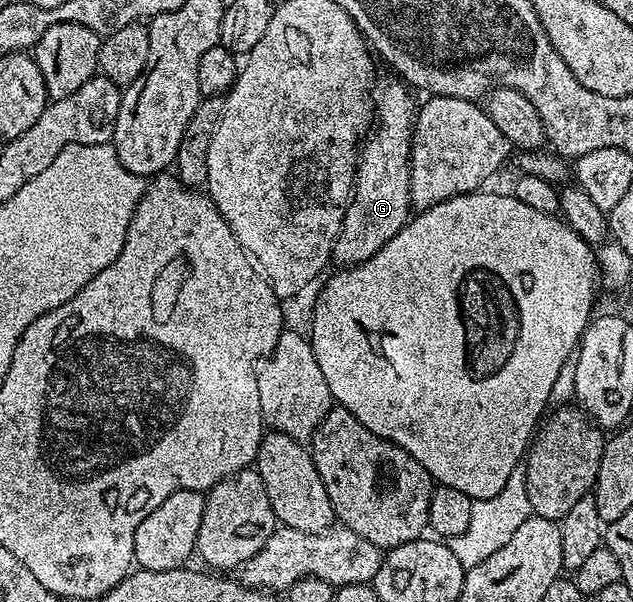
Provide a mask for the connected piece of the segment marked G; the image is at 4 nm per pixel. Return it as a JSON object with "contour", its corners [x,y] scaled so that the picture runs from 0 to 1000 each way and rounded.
{"contour":[[[622,136],[600,148],[599,173],[589,178],[596,203],[570,238],[567,276],[561,281],[561,316],[555,321],[555,337],[548,342],[532,400],[523,415],[528,442],[536,447],[562,444],[583,434],[589,420],[627,394],[652,350],[646,321],[646,274],[649,216],[656,211],[659,171],[649,166],[651,153],[635,136]]]}

